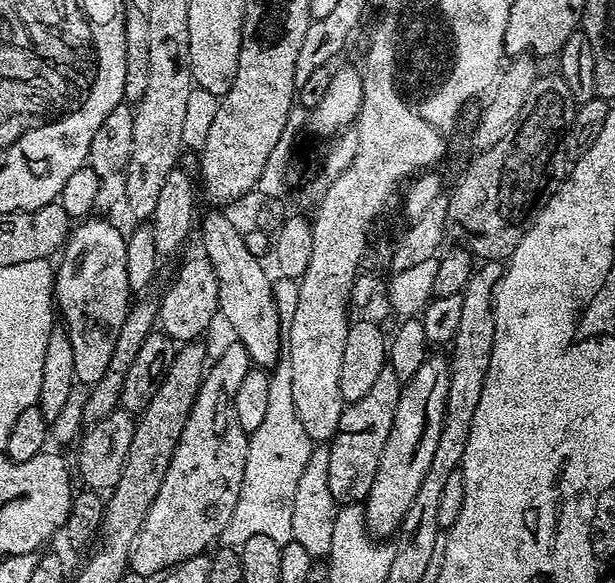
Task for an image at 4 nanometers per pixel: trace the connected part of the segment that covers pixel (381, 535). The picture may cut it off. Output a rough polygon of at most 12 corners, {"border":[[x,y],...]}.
{"border":[[429,359],[400,390],[363,502],[377,539],[399,530],[430,462],[450,391]]}

